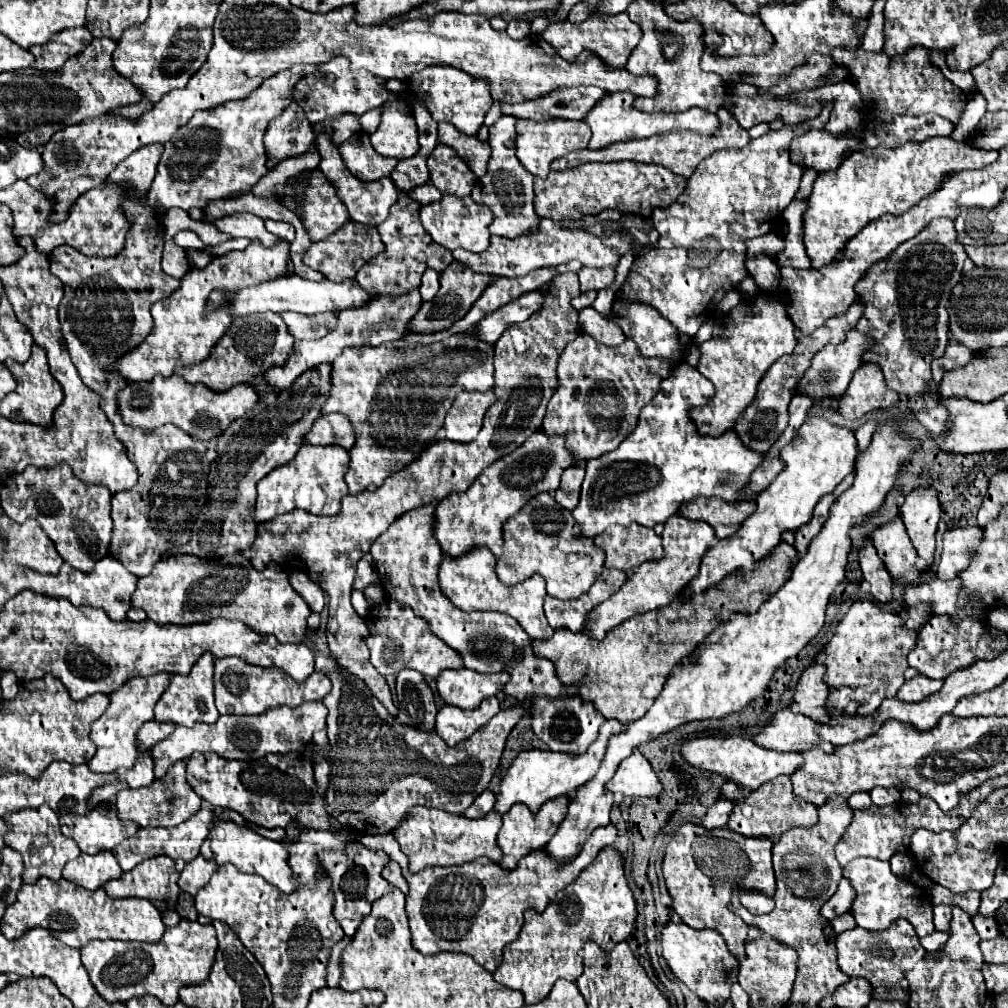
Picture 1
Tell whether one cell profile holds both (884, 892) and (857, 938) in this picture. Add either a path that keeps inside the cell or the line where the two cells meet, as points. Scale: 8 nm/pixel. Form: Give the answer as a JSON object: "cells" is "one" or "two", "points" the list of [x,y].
{"cells":"two","points":[[856,926],[870,931],[884,930],[891,926],[895,920],[904,918],[913,925],[920,939]]}

